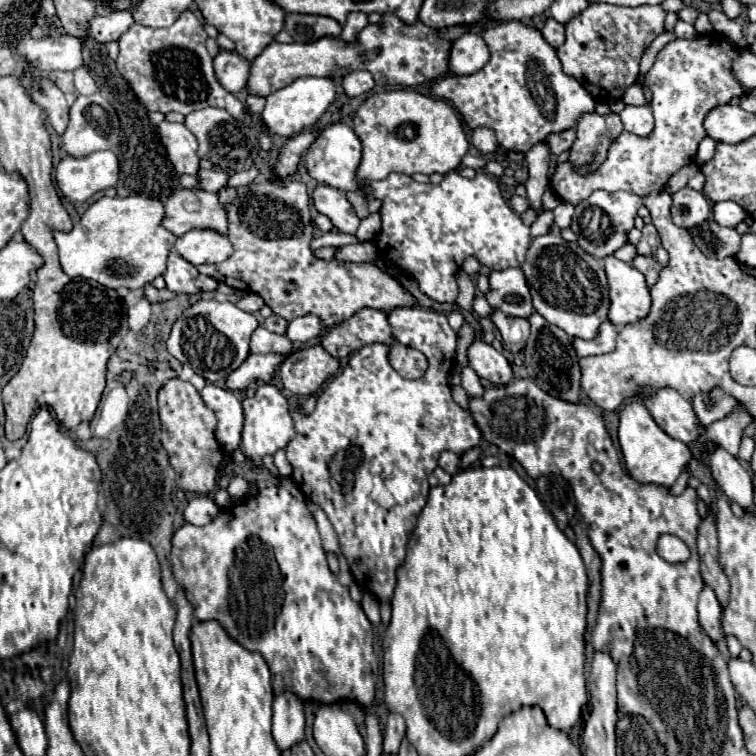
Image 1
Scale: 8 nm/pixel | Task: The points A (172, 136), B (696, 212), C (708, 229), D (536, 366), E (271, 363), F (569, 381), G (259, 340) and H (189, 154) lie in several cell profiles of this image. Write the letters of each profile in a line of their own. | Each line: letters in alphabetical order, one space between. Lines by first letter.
A H
B
C
D F
E
G

